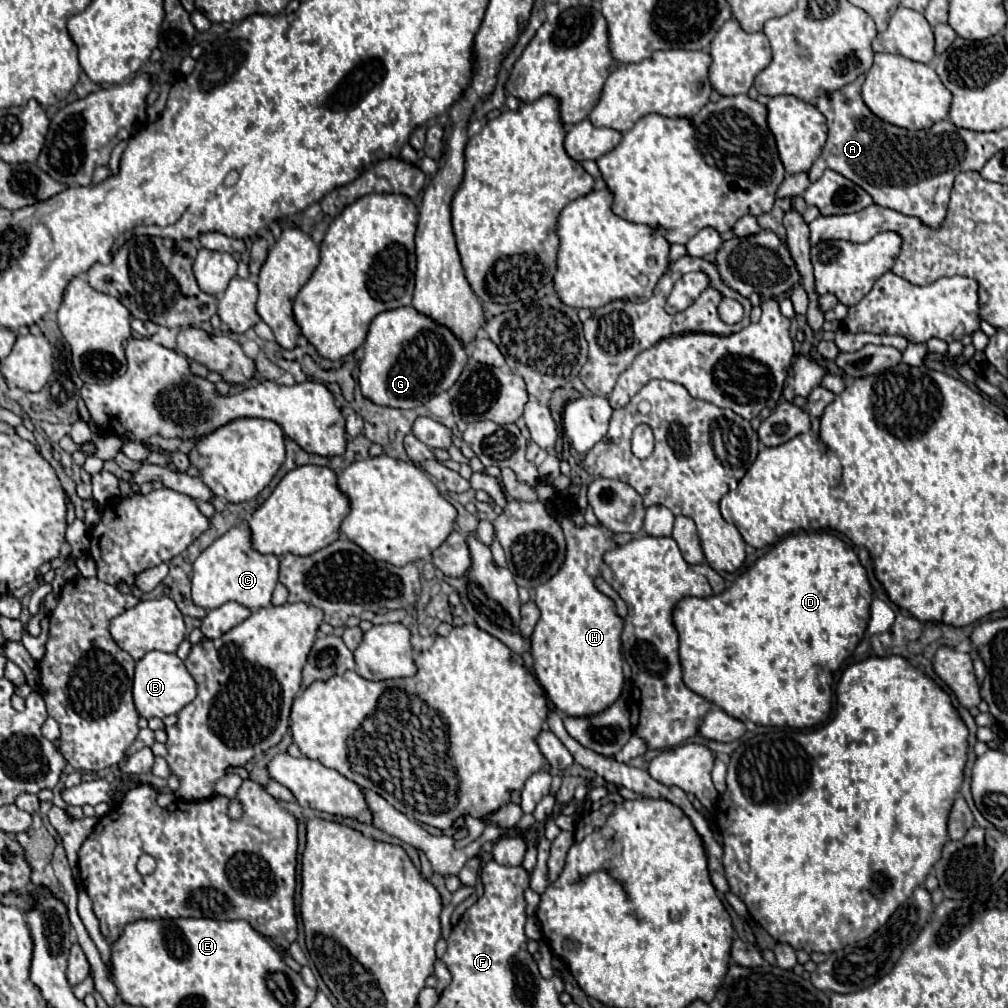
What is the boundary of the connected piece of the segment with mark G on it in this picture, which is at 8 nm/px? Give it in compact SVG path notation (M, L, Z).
M413 307L379 313L371 321L371 327L365 339L365 353L363 353L363 359L359 361L361 393L365 399L373 401L375 405L413 409L413 407L425 405L425 397L429 401L433 395L447 391L457 381L465 361L467 361L467 353L461 341L457 341L453 333L449 333L449 329L437 325L433 319L419 315Z

